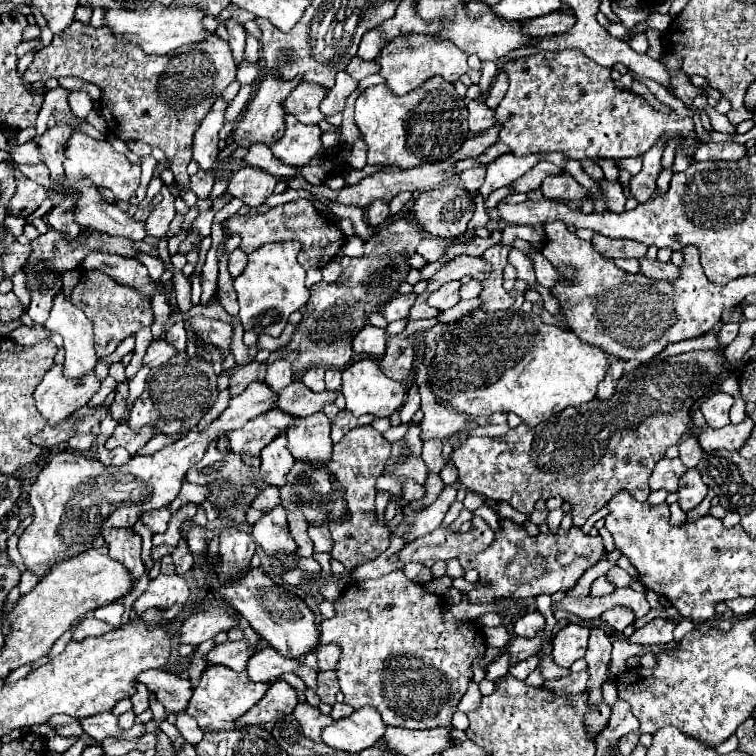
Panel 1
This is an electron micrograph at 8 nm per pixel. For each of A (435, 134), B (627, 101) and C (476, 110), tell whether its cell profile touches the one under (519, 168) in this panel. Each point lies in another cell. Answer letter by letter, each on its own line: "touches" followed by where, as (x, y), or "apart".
A: apart
B: touches (537, 153)
C: apart

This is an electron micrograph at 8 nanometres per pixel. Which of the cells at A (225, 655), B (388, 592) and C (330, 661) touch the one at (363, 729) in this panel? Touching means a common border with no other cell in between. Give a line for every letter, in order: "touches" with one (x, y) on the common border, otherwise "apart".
A: apart
B: touches (376, 710)
C: apart

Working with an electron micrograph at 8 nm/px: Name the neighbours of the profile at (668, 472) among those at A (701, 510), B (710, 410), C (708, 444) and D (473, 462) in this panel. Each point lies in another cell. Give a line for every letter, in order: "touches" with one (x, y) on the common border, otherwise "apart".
A: apart
B: apart
C: apart
D: touches (651, 473)

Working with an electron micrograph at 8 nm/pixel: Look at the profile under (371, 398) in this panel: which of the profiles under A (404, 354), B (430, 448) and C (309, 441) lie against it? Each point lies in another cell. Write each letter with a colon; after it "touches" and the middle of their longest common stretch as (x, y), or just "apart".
A: touches (386, 374)
B: apart
C: apart

